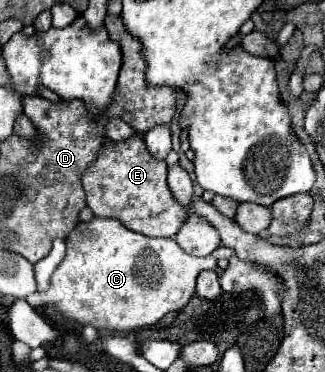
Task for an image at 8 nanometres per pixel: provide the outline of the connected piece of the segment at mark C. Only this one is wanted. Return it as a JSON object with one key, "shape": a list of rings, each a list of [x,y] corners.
{"shape":[[[94,217],[88,223],[78,223],[72,233],[66,237],[66,257],[52,273],[52,285],[44,293],[32,293],[26,301],[32,307],[52,305],[64,317],[74,319],[78,323],[94,325],[96,329],[110,329],[110,331],[136,331],[142,327],[150,327],[160,321],[168,311],[182,309],[196,289],[196,277],[204,269],[216,269],[216,259],[208,257],[194,257],[182,251],[178,243],[170,237],[146,237],[126,229],[116,219],[98,219]]]}

